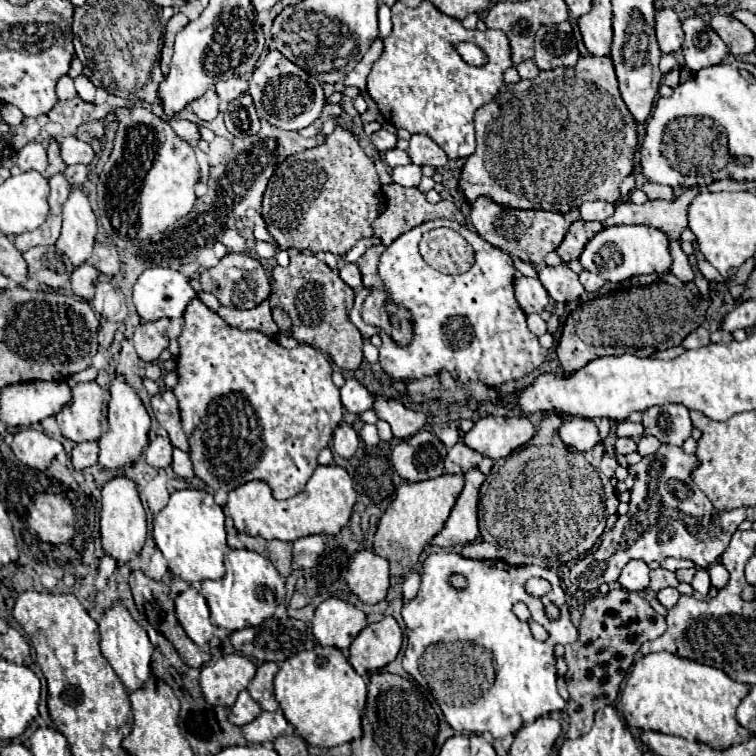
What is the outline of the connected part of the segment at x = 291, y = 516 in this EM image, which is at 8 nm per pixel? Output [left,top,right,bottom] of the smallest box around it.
[226,464,356,542]

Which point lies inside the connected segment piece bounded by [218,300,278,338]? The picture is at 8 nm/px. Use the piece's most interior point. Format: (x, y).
(259, 318)

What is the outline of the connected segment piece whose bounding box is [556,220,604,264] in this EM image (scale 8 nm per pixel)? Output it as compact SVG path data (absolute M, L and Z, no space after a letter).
M576 220L572 222L572 226L568 228L562 244L556 248L556 254L568 264L572 260L578 260L584 246L588 244L588 240L592 240L594 234L598 234L604 226L600 222L584 222L584 220Z

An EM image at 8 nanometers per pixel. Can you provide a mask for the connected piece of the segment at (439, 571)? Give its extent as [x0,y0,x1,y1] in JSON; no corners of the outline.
[402,552,578,738]

